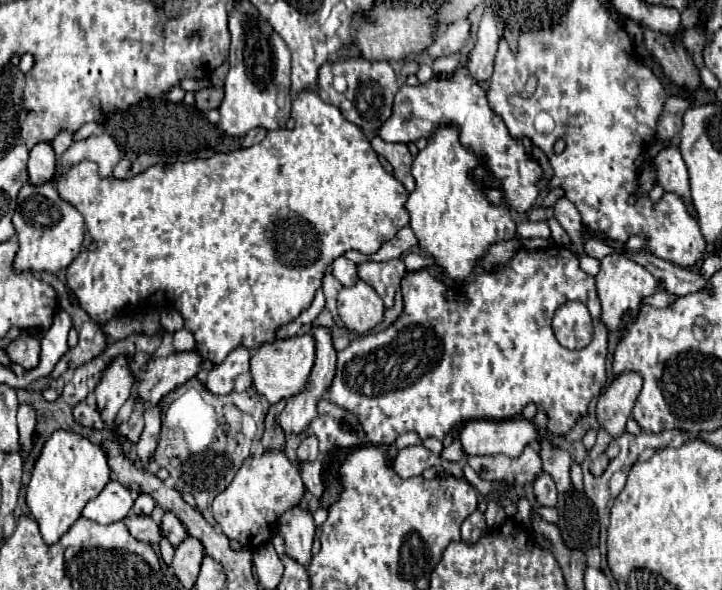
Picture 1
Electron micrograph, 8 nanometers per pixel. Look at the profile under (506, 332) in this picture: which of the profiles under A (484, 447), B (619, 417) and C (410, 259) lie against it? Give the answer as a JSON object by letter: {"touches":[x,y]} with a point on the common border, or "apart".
{"A":{"touches":[487,419]},"B":{"touches":[601,391]},"C":{"touches":[415,270]}}

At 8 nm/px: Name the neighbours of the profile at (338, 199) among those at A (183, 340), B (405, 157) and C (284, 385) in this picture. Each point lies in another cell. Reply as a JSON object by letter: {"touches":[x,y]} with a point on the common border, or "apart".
{"A":{"touches":[193,336]},"B":{"touches":[401,183]},"C":{"touches":[264,342]}}

